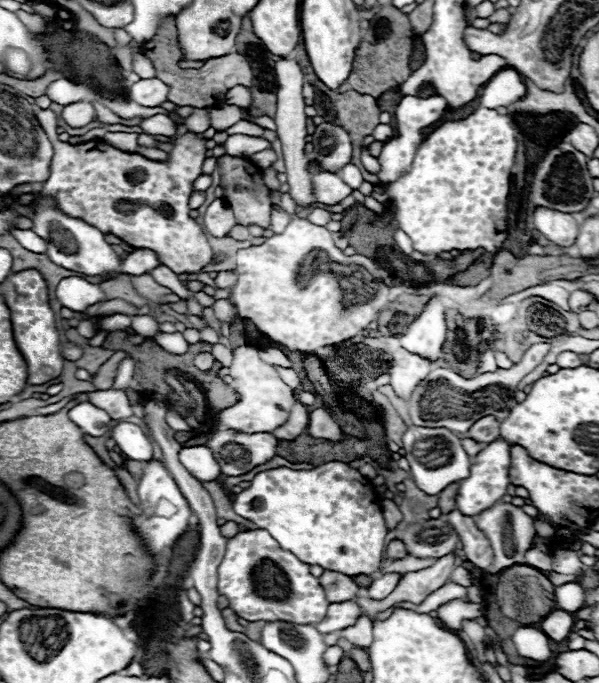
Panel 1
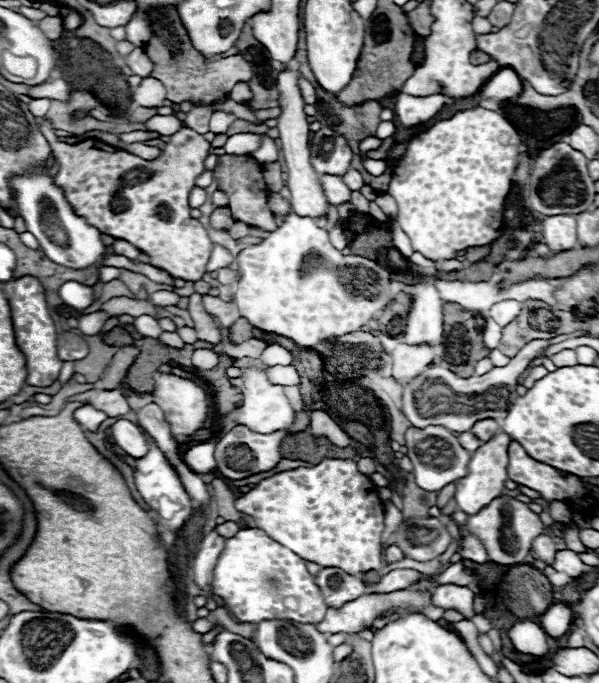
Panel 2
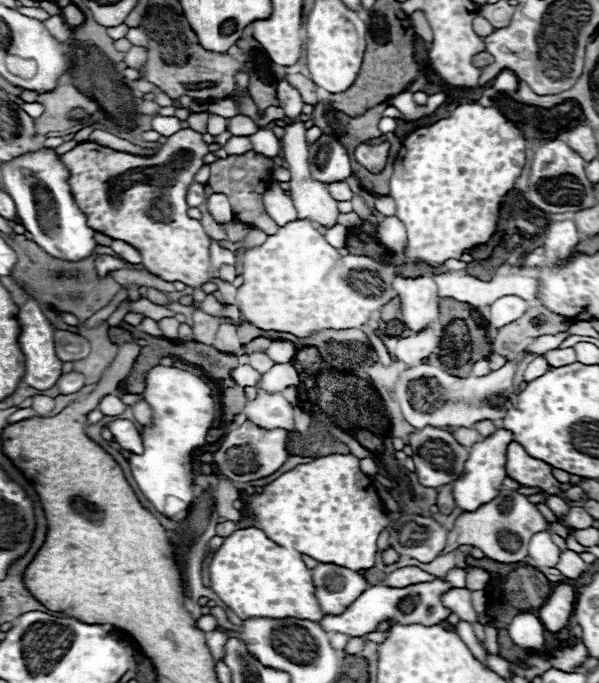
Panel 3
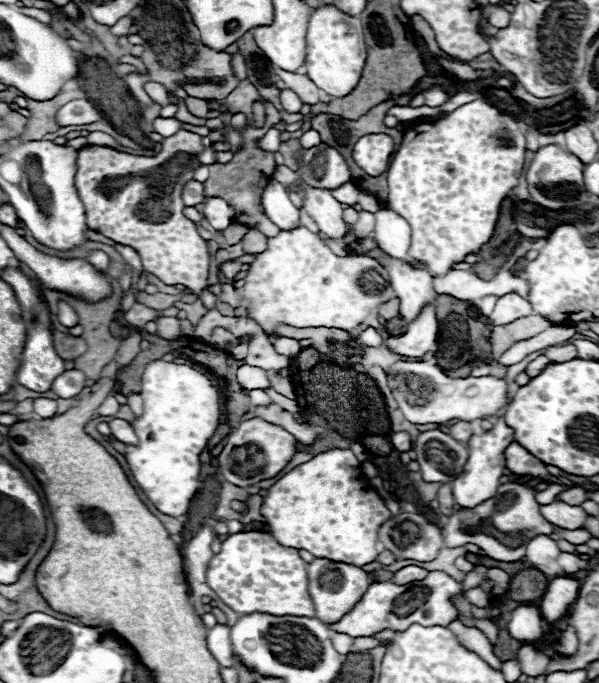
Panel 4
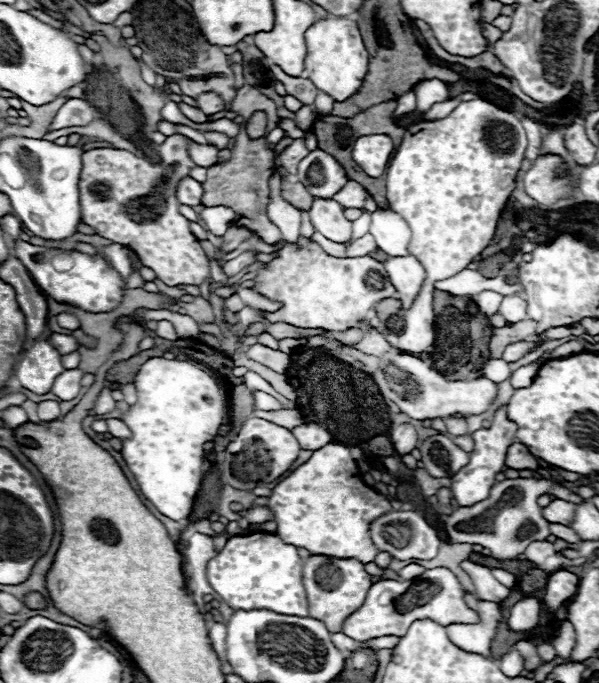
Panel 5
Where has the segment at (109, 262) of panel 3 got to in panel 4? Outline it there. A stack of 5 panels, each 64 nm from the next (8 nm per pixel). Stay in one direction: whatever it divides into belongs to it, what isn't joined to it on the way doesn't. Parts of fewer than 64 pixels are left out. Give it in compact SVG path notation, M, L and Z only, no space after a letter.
M92 250L92 252L88 252L88 260L90 260L96 268L100 268L100 270L108 270L108 256L106 256L102 250Z

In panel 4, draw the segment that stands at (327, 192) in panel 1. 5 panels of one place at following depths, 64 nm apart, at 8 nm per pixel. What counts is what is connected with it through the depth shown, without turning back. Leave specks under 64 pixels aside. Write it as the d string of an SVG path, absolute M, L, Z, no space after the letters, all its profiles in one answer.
M352 182L342 184L340 188L332 190L332 196L336 196L336 200L340 200L342 204L348 204L348 206L358 204L358 194L360 194L360 190Z

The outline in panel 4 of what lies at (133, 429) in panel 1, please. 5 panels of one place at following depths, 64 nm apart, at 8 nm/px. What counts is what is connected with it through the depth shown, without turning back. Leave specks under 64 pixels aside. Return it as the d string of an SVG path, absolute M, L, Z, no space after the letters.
M114 418L114 420L108 422L108 426L110 426L110 432L112 432L112 436L114 436L116 440L120 440L120 442L124 442L124 444L138 444L136 432L134 432L134 428L130 426L130 422L120 420L120 418Z

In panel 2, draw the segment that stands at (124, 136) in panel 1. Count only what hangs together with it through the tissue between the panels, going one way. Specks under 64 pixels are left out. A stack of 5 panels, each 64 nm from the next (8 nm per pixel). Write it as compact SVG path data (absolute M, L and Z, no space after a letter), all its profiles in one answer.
M138 130L138 132L130 132L130 134L120 134L118 138L122 142L126 142L126 144L132 144L132 142L146 142L152 140L152 138L158 138L158 136L160 136L158 132L142 132L142 130Z

